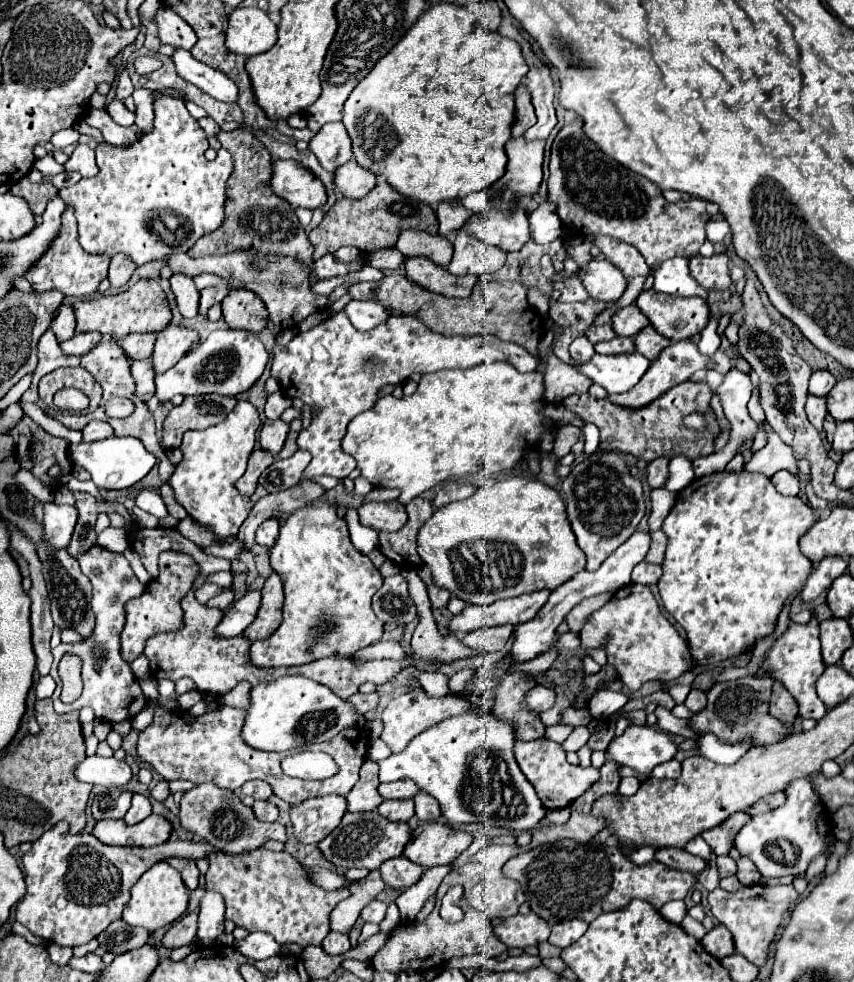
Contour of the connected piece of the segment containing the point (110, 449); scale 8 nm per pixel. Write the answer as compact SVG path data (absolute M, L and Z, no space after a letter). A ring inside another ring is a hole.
M109 437L103 441L93 441L93 443L73 443L67 449L69 461L77 467L83 467L89 471L93 483L97 487L103 489L125 489L135 485L137 481L141 481L151 467L157 463L157 457L153 453L149 453L143 443L139 443L139 439L131 439L131 437Z

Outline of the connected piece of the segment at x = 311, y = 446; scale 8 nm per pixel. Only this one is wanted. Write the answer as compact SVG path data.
M341 311L321 325L295 335L287 345L275 341L271 377L279 381L281 391L287 397L297 397L305 405L319 407L319 415L297 439L299 449L309 451L313 457L303 471L303 477L313 479L317 475L331 475L345 479L355 469L355 459L343 453L341 439L345 437L349 421L377 403L381 387L405 383L411 373L425 375L441 369L465 369L485 361L507 361L523 373L535 371L539 363L537 357L515 343L503 343L489 335L443 337L409 315L393 315L387 323L361 333Z

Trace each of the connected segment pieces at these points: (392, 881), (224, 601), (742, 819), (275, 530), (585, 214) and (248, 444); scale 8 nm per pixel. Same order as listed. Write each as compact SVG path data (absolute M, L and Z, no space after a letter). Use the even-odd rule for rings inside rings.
M407 857L389 859L379 867L379 871L381 871L383 881L395 889L407 889L413 883L417 883L419 877L423 875L423 867L407 861Z
M231 585L231 587L225 587L225 589L223 589L219 595L211 597L211 599L207 601L207 605L209 605L209 607L227 609L227 607L233 603L233 597L235 597L235 593L233 593L233 585Z
M735 813L729 819L725 819L723 823L719 823L717 827L713 827L711 831L703 831L701 837L707 841L707 845L711 847L711 851L715 855L727 855L731 845L731 837L735 837L735 831L739 831L739 827L743 827L743 823L747 823L747 819L751 819L747 813Z
M271 517L259 525L257 535L255 535L255 543L265 545L265 547L273 547L277 541L277 535L279 535L279 521L275 517Z
M581 117L563 125L557 133L549 171L549 201L557 203L557 213L565 229L573 235L587 237L593 233L617 237L633 245L649 267L659 267L663 261L677 255L693 257L705 243L705 225L709 221L705 211L707 203L703 199L667 203L655 183L607 157L583 133Z
M239 401L221 423L207 427L205 431L187 431L187 435L183 435L183 459L175 465L167 483L173 487L175 501L189 513L189 517L213 531L219 539L237 535L253 507L251 499L235 489L235 481L245 473L259 427L261 419L257 409L249 401Z

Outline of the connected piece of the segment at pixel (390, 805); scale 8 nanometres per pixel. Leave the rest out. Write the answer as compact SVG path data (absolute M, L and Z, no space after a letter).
M403 799L403 801L383 801L379 805L379 813L387 819L393 819L393 821L409 821L413 817L413 799Z

